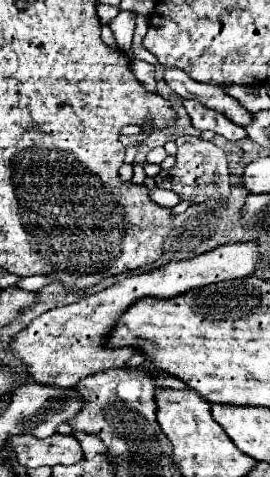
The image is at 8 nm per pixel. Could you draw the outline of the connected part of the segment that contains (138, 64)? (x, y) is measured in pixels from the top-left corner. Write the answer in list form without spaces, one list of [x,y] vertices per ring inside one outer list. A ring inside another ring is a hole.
[[[133,60],[133,62],[131,62],[131,68],[133,68],[135,78],[147,88],[147,92],[159,94],[157,88],[155,88],[155,76],[153,76],[155,70],[153,70],[151,64],[147,64],[147,62],[143,62],[143,60]]]

